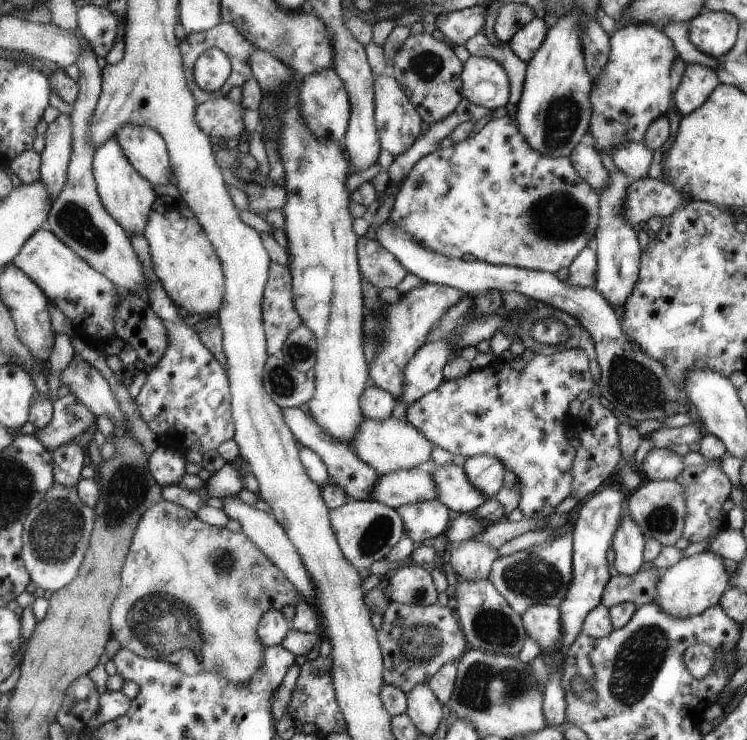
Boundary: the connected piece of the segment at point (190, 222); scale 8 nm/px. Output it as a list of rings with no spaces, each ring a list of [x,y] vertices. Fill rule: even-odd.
[[[172,196],[156,198],[154,209],[151,211],[150,221],[143,235],[151,251],[151,264],[158,282],[163,284],[164,290],[174,300],[176,306],[183,308],[189,315],[207,314],[216,316],[223,304],[226,293],[226,276],[223,274],[223,264],[215,247],[208,239],[207,232],[195,216],[195,212],[188,207],[183,199]]]

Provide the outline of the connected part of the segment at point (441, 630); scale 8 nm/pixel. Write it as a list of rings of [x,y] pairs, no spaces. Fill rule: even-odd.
[[[390,602],[379,615],[379,640],[383,652],[383,682],[397,687],[408,694],[417,685],[428,682],[438,668],[453,660],[459,660],[466,648],[466,638],[454,618],[452,607],[442,608],[434,605],[404,605]],[[442,644],[456,644],[456,652],[452,648],[442,648]]]

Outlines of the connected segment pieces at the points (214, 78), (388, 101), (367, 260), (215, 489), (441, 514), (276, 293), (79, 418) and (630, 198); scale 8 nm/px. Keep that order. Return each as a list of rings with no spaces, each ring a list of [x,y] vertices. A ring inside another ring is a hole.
[[[217,47],[202,52],[193,67],[197,88],[206,93],[218,91],[226,83],[230,72],[231,61]]]
[[[383,73],[376,78],[373,82],[373,92],[375,93],[375,126],[381,149],[396,157],[411,149],[422,136],[422,116],[419,115],[418,108],[411,103],[410,96],[392,76]]]
[[[363,238],[359,242],[360,271],[376,289],[395,288],[409,273],[393,253],[375,239]]]
[[[233,462],[224,464],[218,472],[214,472],[207,480],[207,490],[212,502],[238,495],[244,489],[242,472]]]
[[[436,499],[408,503],[397,509],[407,536],[415,543],[438,537],[447,531],[452,512]]]
[[[271,263],[271,276],[263,294],[262,308],[267,352],[279,355],[292,330],[303,325],[302,316],[295,308],[293,279],[288,264]]]
[[[72,392],[55,402],[55,420],[51,426],[37,430],[34,435],[50,451],[58,451],[63,445],[72,443],[80,434],[95,427],[98,416]]]
[[[645,177],[633,181],[627,190],[626,214],[632,224],[647,222],[653,216],[662,220],[682,209],[690,200],[662,178]]]

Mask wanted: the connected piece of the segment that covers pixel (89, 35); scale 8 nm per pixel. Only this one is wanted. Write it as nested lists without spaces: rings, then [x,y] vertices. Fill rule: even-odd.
[[[83,6],[79,18],[82,36],[93,43],[93,50],[103,58],[114,50],[118,28],[123,28],[126,33],[129,26],[126,16],[121,21],[116,13],[104,6]]]

